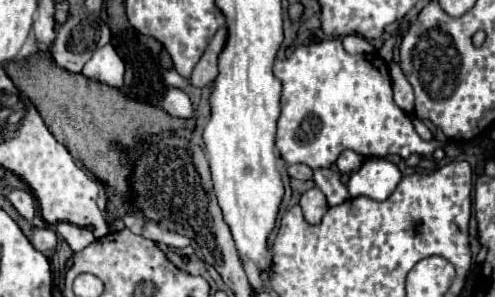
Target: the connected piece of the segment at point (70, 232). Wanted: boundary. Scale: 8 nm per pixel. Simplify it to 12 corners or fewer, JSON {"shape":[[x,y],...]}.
{"shape":[[69,222],[55,228],[71,246],[81,252],[95,240],[89,228]]}

